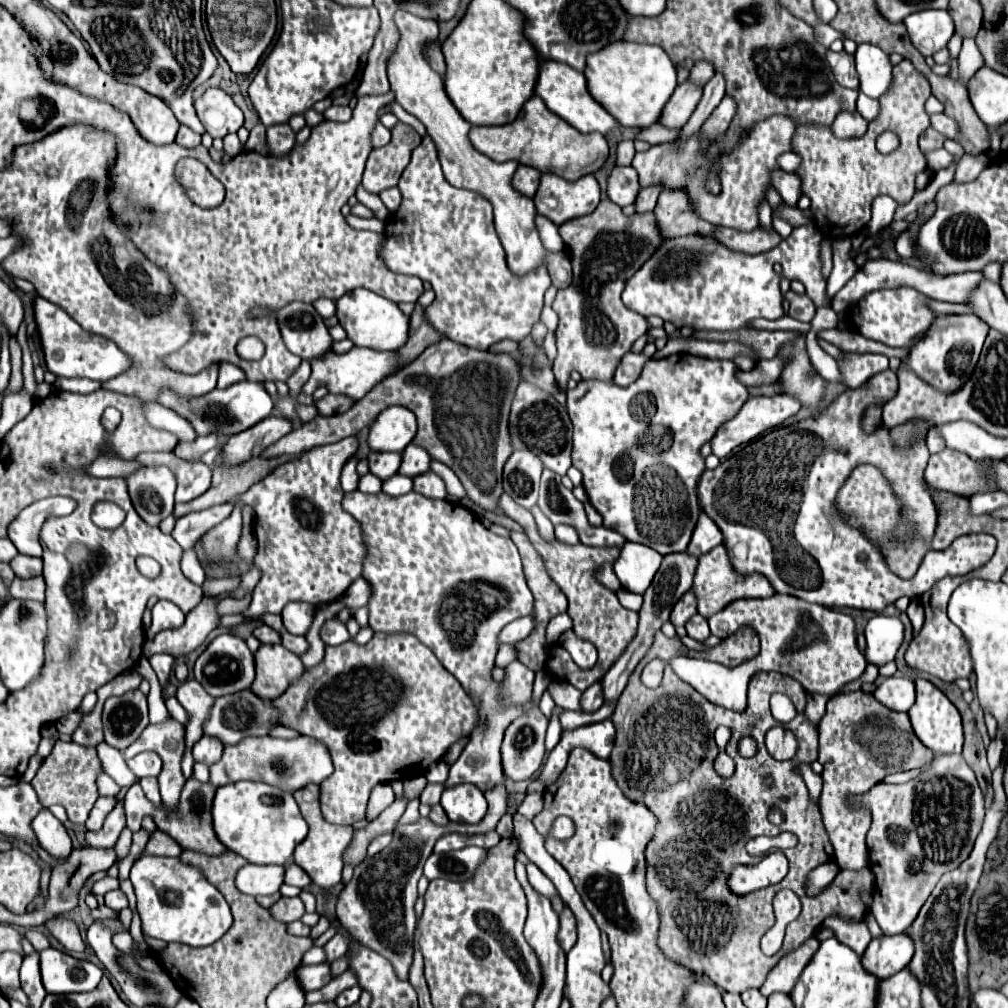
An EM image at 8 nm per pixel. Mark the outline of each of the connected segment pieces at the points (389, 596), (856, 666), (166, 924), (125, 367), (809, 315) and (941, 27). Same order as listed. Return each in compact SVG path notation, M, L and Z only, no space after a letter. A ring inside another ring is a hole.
M345 493L343 509L351 513L363 529L367 543L367 557L363 563L363 577L371 583L373 595L369 599L369 627L379 633L411 633L423 645L431 647L443 667L457 677L463 689L471 695L477 707L477 725L469 735L461 757L451 765L449 779L443 787L455 787L461 783L477 785L481 791L491 789L505 781L501 769L499 747L503 733L515 717L527 713L533 707L533 699L523 705L507 705L503 697L503 683L493 679L495 657L499 651L501 629L525 615L533 613L533 593L527 587L521 555L509 537L499 537L485 529L479 517L455 501L435 501L421 493L407 493L391 497L387 493Z
M789 595L767 599L741 599L709 619L711 635L725 639L741 627L753 629L761 639L761 651L751 659L753 671L779 671L797 679L807 693L833 697L841 685L863 675L867 661L857 647L855 621L835 609L805 603Z
M141 857L131 867L131 883L137 895L137 913L143 921L143 933L163 941L177 941L191 947L215 943L231 927L231 911L225 897L201 875L187 867L179 857Z
M43 297L35 299L35 319L39 325L47 369L59 377L87 377L93 381L109 381L129 371L133 365L133 359L115 343L111 343L111 339L85 331L69 313L65 313L65 309Z
M789 291L789 293L785 295L785 299L789 299L789 305L791 305L789 315L791 315L793 319L799 319L799 321L811 321L811 319L813 319L817 307L815 307L815 303L811 301L811 297L807 297L805 293L799 295L799 293Z
M917 11L911 13L903 23L913 45L925 57L931 57L939 49L947 47L955 33L955 23L949 11Z

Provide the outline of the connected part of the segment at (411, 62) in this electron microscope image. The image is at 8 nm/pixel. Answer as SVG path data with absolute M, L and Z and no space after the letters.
M397 11L395 23L399 27L401 39L395 49L395 55L387 63L389 83L391 83L391 89L395 91L395 101L407 113L415 115L427 127L427 133L433 137L437 151L439 151L445 179L453 187L473 189L491 201L491 205L495 209L495 229L497 229L497 235L499 235L503 249L507 253L507 265L513 271L513 275L523 277L523 275L531 273L533 269L537 269L539 265L545 265L551 275L551 283L559 289L567 287L571 283L569 257L565 253L553 253L553 251L545 249L545 245L541 243L537 225L535 225L535 217L537 217L535 201L531 197L519 193L511 183L513 173L519 163L515 163L515 161L497 163L497 161L489 159L487 155L479 153L471 145L471 141L469 141L471 123L465 121L461 117L461 113L455 109L455 105L451 103L451 99L445 93L443 79L431 69L431 65L425 57L427 47L433 45L439 37L439 33L435 33L435 21L415 17L413 13L407 13L407 11Z

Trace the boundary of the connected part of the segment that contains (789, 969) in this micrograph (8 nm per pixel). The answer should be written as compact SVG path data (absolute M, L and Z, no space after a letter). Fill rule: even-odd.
M811 937L807 941L807 945L799 947L795 953L785 955L769 973L767 981L761 985L761 993L763 995L771 995L775 991L783 991L789 993L789 989L795 985L795 979L799 979L799 973L803 973L803 969L807 967L807 961L811 961L811 957L815 955L815 937Z

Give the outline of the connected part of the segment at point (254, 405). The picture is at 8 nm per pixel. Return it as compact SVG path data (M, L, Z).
M239 381L239 383L229 385L227 389L213 389L211 393L205 393L203 397L183 397L183 395L175 393L173 389L163 387L157 395L157 403L173 409L177 415L185 417L193 425L197 435L215 433L215 435L219 435L219 439L231 437L235 433L241 433L241 431L253 427L255 423L269 417L271 409L273 409L271 395L265 391L265 387L261 383L255 383L255 381Z

